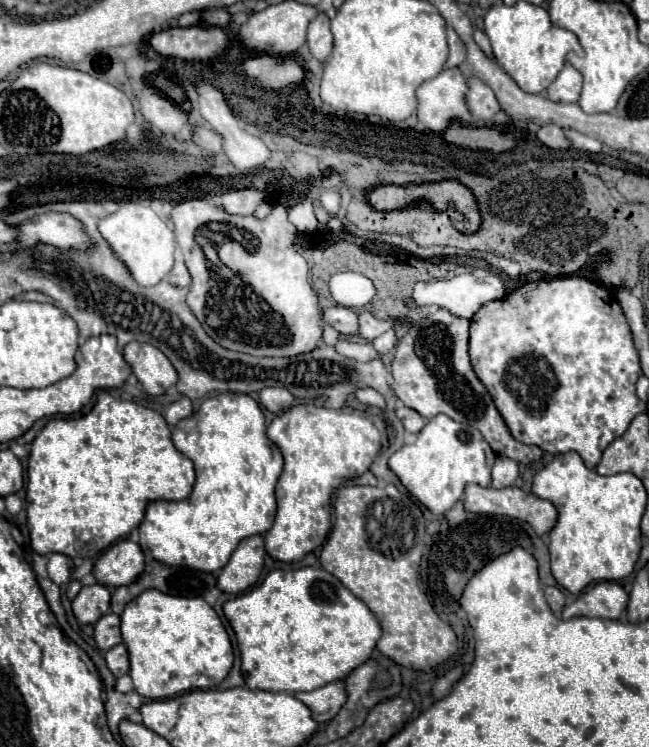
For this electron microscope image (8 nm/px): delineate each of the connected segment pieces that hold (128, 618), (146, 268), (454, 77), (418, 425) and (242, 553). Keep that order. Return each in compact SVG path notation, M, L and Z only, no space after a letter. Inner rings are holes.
M145 590L125 606L121 634L129 650L129 674L135 690L151 700L219 686L233 666L229 636L217 612L199 596L183 598L159 590Z
M133 202L123 204L117 212L109 214L109 218L101 218L97 230L107 240L113 254L125 264L129 274L133 274L137 284L155 286L169 274L175 260L175 234L149 206Z
M445 68L439 76L423 82L417 88L417 120L430 132L443 132L445 126L449 126L451 120L457 122L473 122L467 102L465 102L465 92L467 92L467 82L461 74L459 68Z
M397 406L395 414L397 414L397 418L403 422L403 426L405 426L407 432L417 434L417 432L425 426L425 418L423 418L419 412L415 412L415 410L407 408L407 406Z
M261 536L245 538L237 550L231 554L229 562L221 568L217 576L217 586L227 594L239 594L251 588L263 568L265 546Z

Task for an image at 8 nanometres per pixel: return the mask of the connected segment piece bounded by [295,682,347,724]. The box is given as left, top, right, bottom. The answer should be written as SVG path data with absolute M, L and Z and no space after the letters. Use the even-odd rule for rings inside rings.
M329 682L317 690L299 692L295 696L311 708L313 718L321 724L335 718L337 712L341 710L341 706L345 704L345 698L347 698L343 682Z

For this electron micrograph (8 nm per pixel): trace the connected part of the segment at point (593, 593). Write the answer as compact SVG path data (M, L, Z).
M597 582L579 598L563 608L563 618L587 616L587 618L611 618L619 620L627 608L627 592L617 582Z

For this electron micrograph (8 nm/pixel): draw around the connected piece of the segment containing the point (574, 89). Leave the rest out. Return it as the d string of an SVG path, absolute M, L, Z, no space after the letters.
M567 64L547 88L547 96L553 102L577 102L581 94L581 84L583 76L571 64Z

